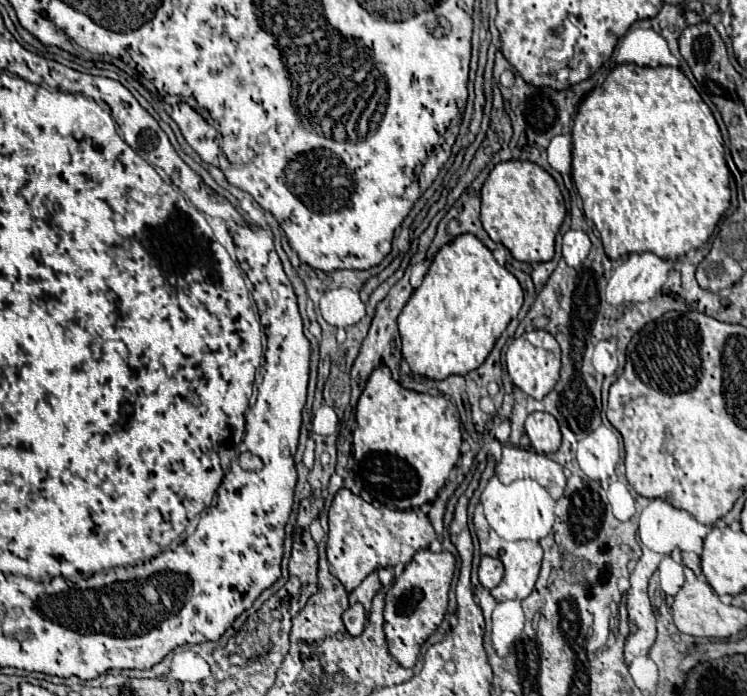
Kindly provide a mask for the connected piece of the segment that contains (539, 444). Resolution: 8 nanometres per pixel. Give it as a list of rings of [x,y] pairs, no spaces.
[[[530,413],[526,419],[526,435],[538,453],[552,453],[560,447],[560,427],[550,413]]]

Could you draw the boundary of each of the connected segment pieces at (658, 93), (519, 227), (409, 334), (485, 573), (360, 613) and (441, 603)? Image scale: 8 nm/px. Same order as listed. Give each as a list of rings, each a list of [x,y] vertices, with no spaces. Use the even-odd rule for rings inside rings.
[[[622,63],[618,67],[614,67],[610,71],[610,75],[606,77],[606,81],[600,87],[594,87],[586,99],[580,103],[574,125],[572,125],[572,179],[576,183],[578,195],[582,197],[582,209],[584,209],[584,217],[586,221],[594,223],[594,227],[600,233],[604,251],[610,259],[618,259],[622,255],[628,253],[644,253],[650,251],[662,259],[678,259],[682,257],[686,251],[696,249],[700,245],[704,245],[708,241],[708,237],[712,235],[712,231],[716,229],[720,217],[724,215],[724,211],[730,205],[730,169],[724,160],[724,142],[718,123],[710,107],[702,101],[702,97],[698,95],[698,91],[694,89],[694,85],[690,83],[690,79],[682,73],[682,69],[678,67],[640,67],[634,63]]]
[[[530,161],[498,163],[482,187],[482,225],[494,243],[502,243],[514,259],[536,263],[554,257],[554,239],[566,207],[558,183]]]
[[[458,235],[446,243],[428,267],[428,273],[418,289],[414,289],[410,301],[398,315],[398,327],[402,337],[402,355],[410,365],[410,371],[430,379],[446,379],[448,375],[464,375],[484,363],[492,351],[496,339],[506,331],[512,317],[522,307],[522,287],[518,279],[502,265],[496,263],[494,255],[474,235]]]
[[[482,557],[480,565],[478,565],[478,581],[482,587],[486,587],[486,589],[496,587],[502,581],[502,573],[504,573],[504,567],[498,559]]]
[[[352,603],[352,605],[344,611],[342,619],[344,619],[346,631],[348,631],[350,635],[360,635],[362,629],[364,629],[364,621],[366,621],[366,611],[364,611],[362,603]]]
[[[420,549],[406,565],[402,575],[386,591],[384,637],[386,637],[388,653],[394,657],[394,661],[398,661],[398,665],[414,667],[420,647],[442,623],[448,607],[448,589],[454,567],[456,567],[456,559],[452,553],[448,551],[432,553],[428,549]]]

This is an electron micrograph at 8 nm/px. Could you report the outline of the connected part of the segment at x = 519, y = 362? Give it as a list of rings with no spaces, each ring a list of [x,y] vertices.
[[[540,329],[528,331],[510,343],[510,347],[506,351],[506,367],[508,367],[510,379],[514,381],[514,385],[520,387],[526,395],[540,401],[544,395],[548,395],[554,389],[554,385],[560,377],[558,375],[558,371],[560,371],[560,347],[548,331],[540,331]]]

